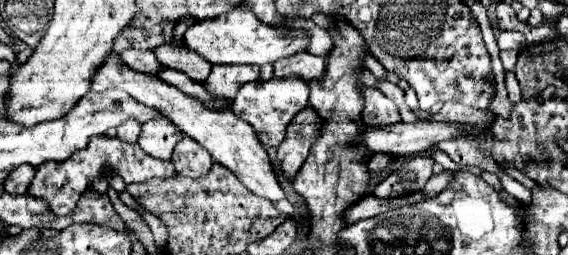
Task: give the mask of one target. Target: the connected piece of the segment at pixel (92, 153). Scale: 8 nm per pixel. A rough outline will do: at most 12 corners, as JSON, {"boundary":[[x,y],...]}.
{"boundary":[[91,138],[83,152],[41,164],[29,194],[67,216],[109,170],[127,184],[173,178],[139,144]]}

